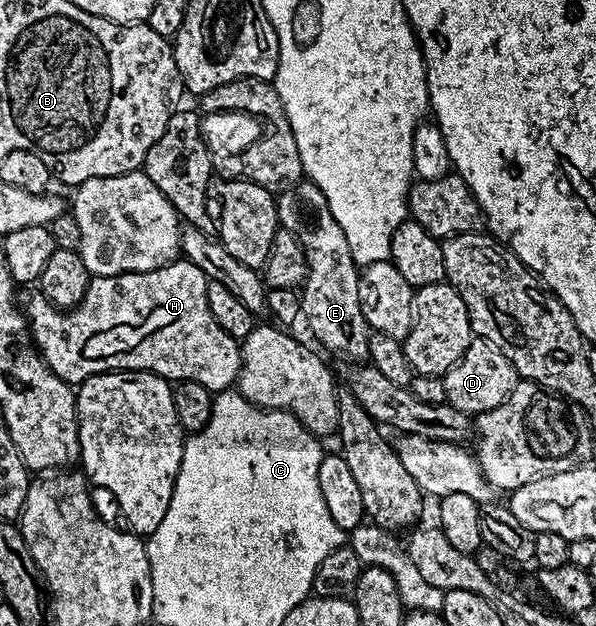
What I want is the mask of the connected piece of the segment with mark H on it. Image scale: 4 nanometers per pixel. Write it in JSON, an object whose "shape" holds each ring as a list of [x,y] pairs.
{"shape":[[[175,258],[169,264],[165,264],[162,268],[156,270],[148,270],[147,272],[125,272],[124,274],[116,274],[115,276],[96,276],[90,281],[86,293],[81,301],[75,304],[69,310],[55,308],[41,292],[34,290],[24,303],[24,315],[26,323],[30,329],[30,338],[34,341],[34,346],[38,353],[44,358],[44,362],[52,370],[52,374],[56,374],[62,381],[71,386],[77,386],[82,381],[87,380],[89,376],[95,376],[101,372],[117,372],[119,370],[129,370],[131,372],[154,372],[164,380],[177,382],[180,380],[191,380],[192,382],[200,382],[200,386],[204,386],[210,392],[215,394],[229,389],[231,385],[237,381],[238,371],[242,365],[242,349],[239,341],[234,340],[224,330],[220,330],[220,326],[216,326],[216,318],[212,318],[212,310],[208,310],[208,294],[206,293],[206,276],[200,270],[200,266],[196,266],[190,260],[185,258]]]}

